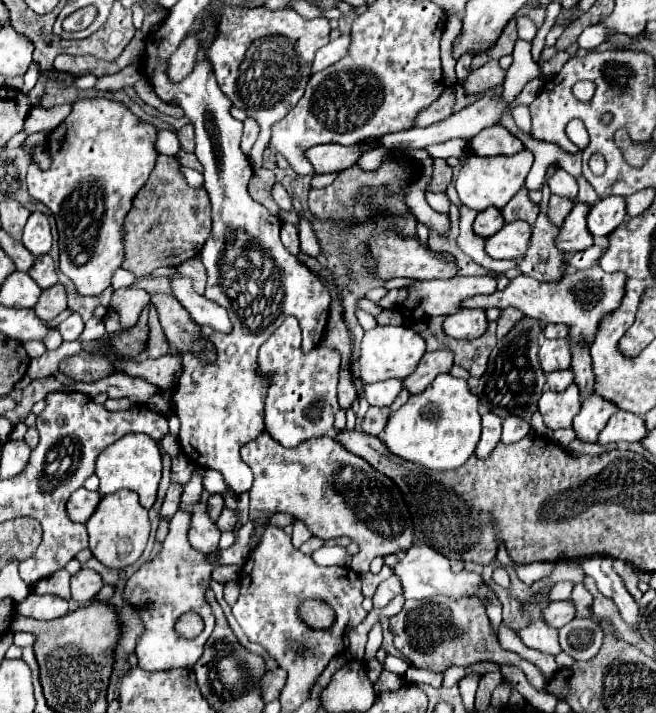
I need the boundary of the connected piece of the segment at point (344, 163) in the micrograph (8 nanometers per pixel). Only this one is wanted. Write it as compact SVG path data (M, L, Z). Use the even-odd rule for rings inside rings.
M339 143L315 145L307 151L307 159L313 163L315 173L337 173L353 167L359 157L367 151L379 149L379 143L371 143L371 147L363 147L363 143L355 143L351 147L343 147Z

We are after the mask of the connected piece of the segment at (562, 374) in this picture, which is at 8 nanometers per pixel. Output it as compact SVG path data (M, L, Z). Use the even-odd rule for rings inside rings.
M569 369L555 371L555 373L547 375L547 385L551 391L565 391L571 383L573 383L573 375Z

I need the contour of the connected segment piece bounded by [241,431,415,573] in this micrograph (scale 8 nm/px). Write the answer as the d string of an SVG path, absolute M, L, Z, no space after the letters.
M263 431L257 439L241 447L241 457L255 475L249 491L249 517L257 517L263 523L269 515L283 511L303 521L323 541L349 537L359 545L359 553L351 559L353 571L367 573L373 557L403 553L413 545L413 519L399 487L365 459L345 451L333 437L307 439L299 447L289 449L275 443Z

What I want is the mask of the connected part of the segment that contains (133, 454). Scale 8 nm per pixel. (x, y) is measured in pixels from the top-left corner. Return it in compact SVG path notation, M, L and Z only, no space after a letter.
M131 433L131 435L123 435L123 439L115 441L111 447L107 447L99 459L97 459L97 469L95 469L101 485L99 485L99 493L109 495L121 489L129 489L135 491L139 495L139 501L145 509L151 509L151 505L155 503L157 497L157 487L161 481L161 451L159 451L159 443L155 439L151 439L149 435L143 433Z

